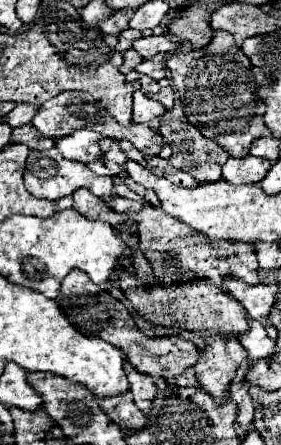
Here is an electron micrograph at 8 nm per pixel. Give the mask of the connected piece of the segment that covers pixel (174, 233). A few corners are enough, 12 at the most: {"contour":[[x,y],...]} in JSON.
{"contour":[[114,196],[136,220],[162,284],[228,274],[258,282],[252,244],[210,240],[148,202]]}

